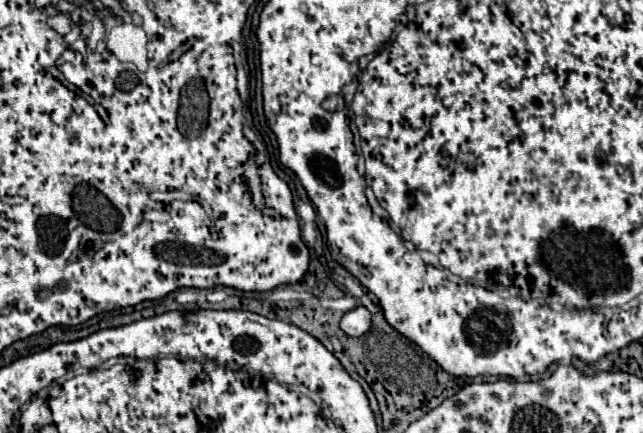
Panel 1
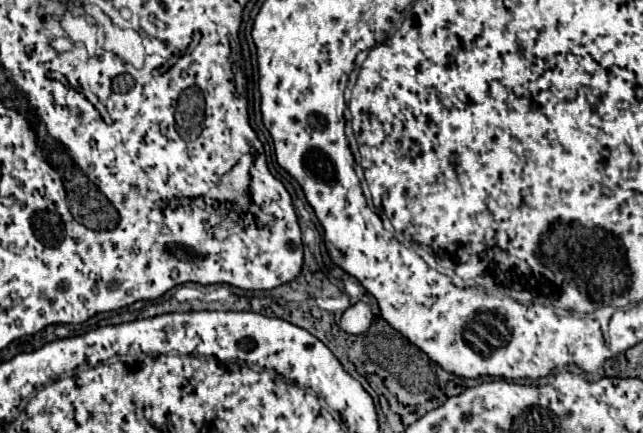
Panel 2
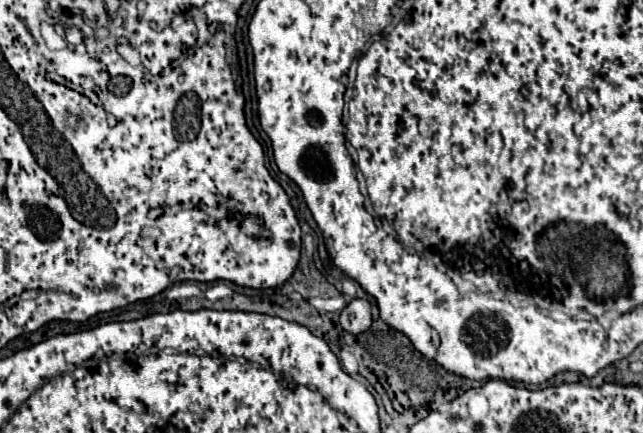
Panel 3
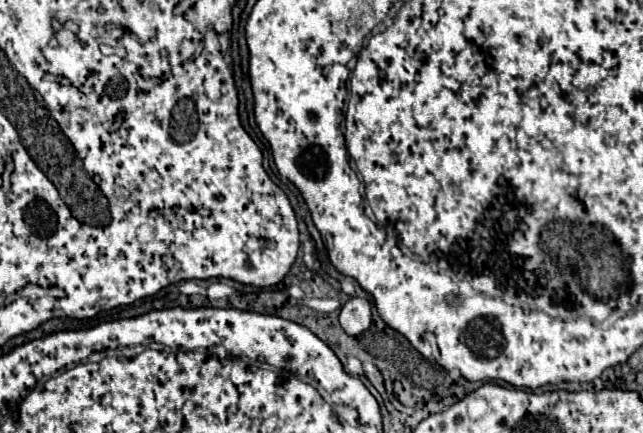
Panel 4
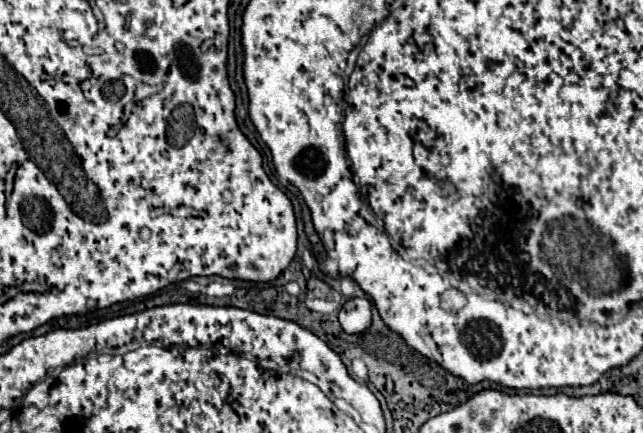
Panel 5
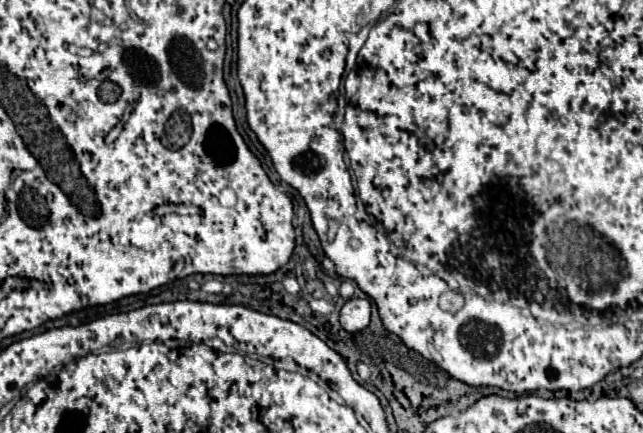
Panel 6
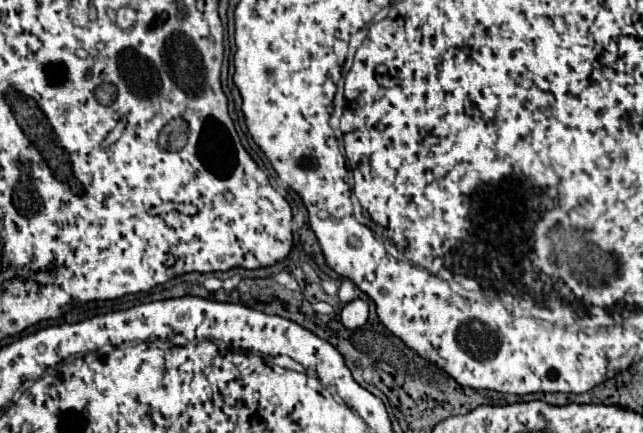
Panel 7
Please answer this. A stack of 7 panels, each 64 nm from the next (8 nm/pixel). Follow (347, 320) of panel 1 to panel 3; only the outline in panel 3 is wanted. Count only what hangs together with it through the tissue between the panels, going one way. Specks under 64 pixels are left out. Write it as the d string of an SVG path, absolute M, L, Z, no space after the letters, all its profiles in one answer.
M354 298L340 314L340 324L350 334L360 334L370 328L372 314L370 314L370 302L362 298Z

